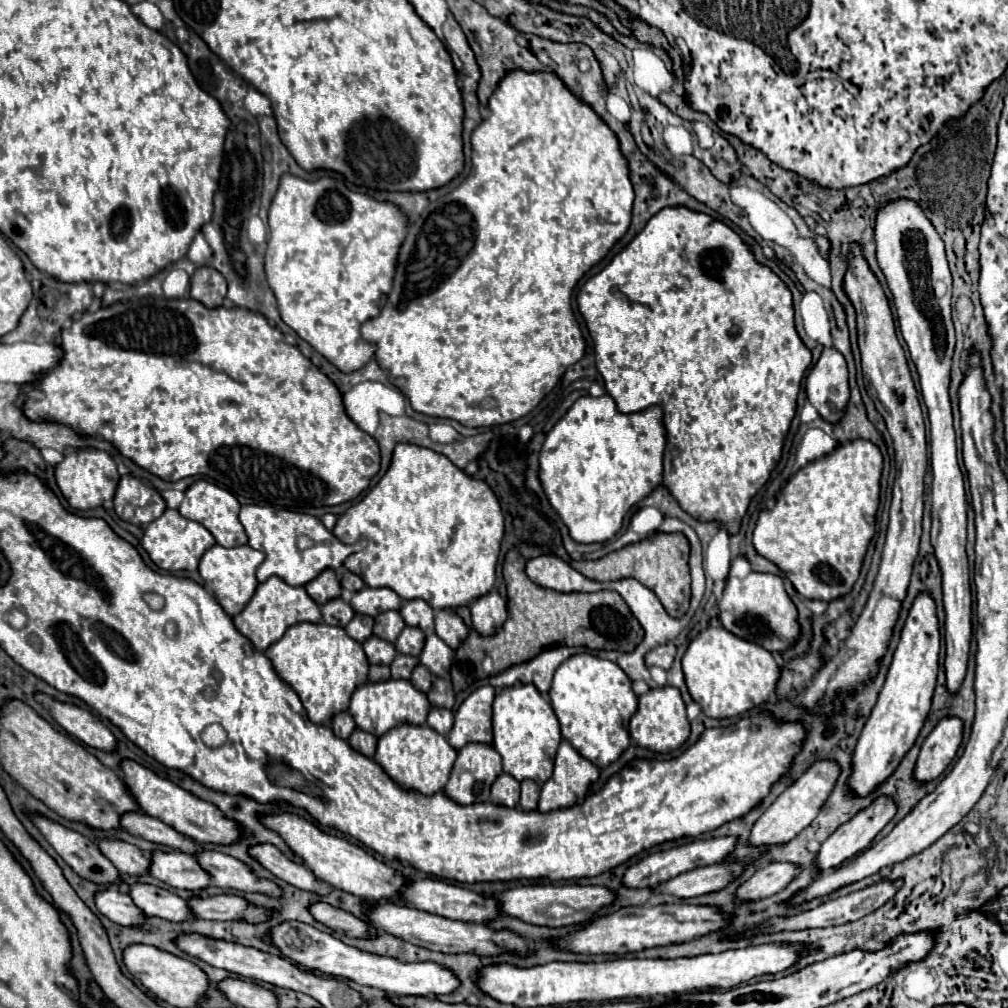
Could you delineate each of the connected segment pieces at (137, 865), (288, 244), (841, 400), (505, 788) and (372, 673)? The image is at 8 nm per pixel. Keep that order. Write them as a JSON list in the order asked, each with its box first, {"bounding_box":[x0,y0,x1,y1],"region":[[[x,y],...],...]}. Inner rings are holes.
[{"bounding_box":[99,839,149,875],"region":[[[101,839],[99,851],[117,867],[119,873],[127,875],[147,875],[149,873],[149,859],[145,859],[145,853],[121,839]]]},{"bounding_box":[265,175,407,373],"region":[[[283,175],[279,189],[273,197],[271,209],[269,209],[269,247],[265,253],[265,275],[267,275],[267,283],[277,299],[277,307],[281,313],[281,319],[301,337],[305,339],[317,353],[321,353],[329,363],[333,363],[339,371],[343,373],[353,373],[357,369],[361,369],[375,353],[375,347],[371,343],[365,343],[361,339],[361,325],[373,317],[379,315],[381,307],[385,305],[385,299],[391,291],[393,285],[393,271],[395,271],[395,259],[397,259],[397,251],[401,249],[401,239],[405,239],[405,231],[407,231],[407,223],[405,223],[405,215],[401,215],[401,211],[397,211],[397,207],[389,207],[389,203],[379,203],[375,199],[369,199],[367,195],[361,193],[351,193],[345,183],[335,181],[335,179],[319,179],[315,183],[299,179],[295,175]]]},{"bounding_box":[805,349,849,425],"region":[[[823,349],[821,359],[807,375],[805,391],[809,403],[819,411],[821,419],[833,425],[843,419],[849,401],[849,383],[847,363],[837,349]]]},{"bounding_box":[491,773,519,807],"region":[[[507,773],[499,775],[491,787],[491,801],[503,807],[517,807],[519,805],[519,781],[515,781]]]},{"bounding_box":[369,665,391,681],"region":[[[373,665],[369,669],[369,681],[387,681],[389,677],[391,677],[391,673],[389,673],[389,667],[385,667],[385,665]]]}]

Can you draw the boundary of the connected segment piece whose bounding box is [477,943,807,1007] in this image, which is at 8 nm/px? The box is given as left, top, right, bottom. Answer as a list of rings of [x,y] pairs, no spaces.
[[[765,943],[757,947],[745,949],[731,949],[719,955],[697,955],[697,957],[683,957],[683,959],[615,959],[603,963],[563,963],[553,961],[547,965],[537,967],[515,967],[509,963],[501,965],[485,965],[477,971],[477,987],[493,997],[499,1003],[511,1003],[515,1007],[539,1007],[539,1005],[561,1005],[573,1001],[611,1001],[611,999],[651,999],[659,995],[673,995],[673,993],[689,993],[689,991],[703,991],[703,989],[733,989],[739,983],[745,983],[759,975],[777,975],[789,967],[793,967],[805,953],[803,943]]]

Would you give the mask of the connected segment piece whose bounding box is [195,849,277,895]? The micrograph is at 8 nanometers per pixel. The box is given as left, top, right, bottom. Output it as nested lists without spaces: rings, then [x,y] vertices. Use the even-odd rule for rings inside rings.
[[[199,851],[195,853],[195,861],[199,867],[209,873],[211,883],[223,889],[239,889],[239,891],[265,891],[265,895],[277,895],[277,887],[267,879],[257,879],[245,863],[237,861],[231,855],[219,851]]]

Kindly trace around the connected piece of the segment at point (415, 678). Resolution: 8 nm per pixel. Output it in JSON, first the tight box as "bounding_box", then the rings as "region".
{"bounding_box":[411,663,431,693],"region":[[[421,663],[415,667],[415,671],[413,671],[413,675],[411,675],[411,685],[413,685],[415,689],[423,691],[423,693],[427,693],[429,687],[431,687],[431,673],[429,673],[427,667],[423,667]]]}

